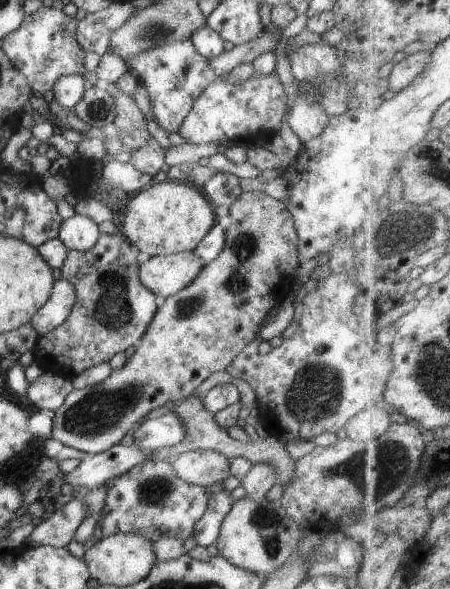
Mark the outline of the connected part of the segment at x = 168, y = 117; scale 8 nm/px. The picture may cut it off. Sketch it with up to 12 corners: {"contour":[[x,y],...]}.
{"contour":[[189,38],[124,59],[156,125],[177,132],[216,80]]}

